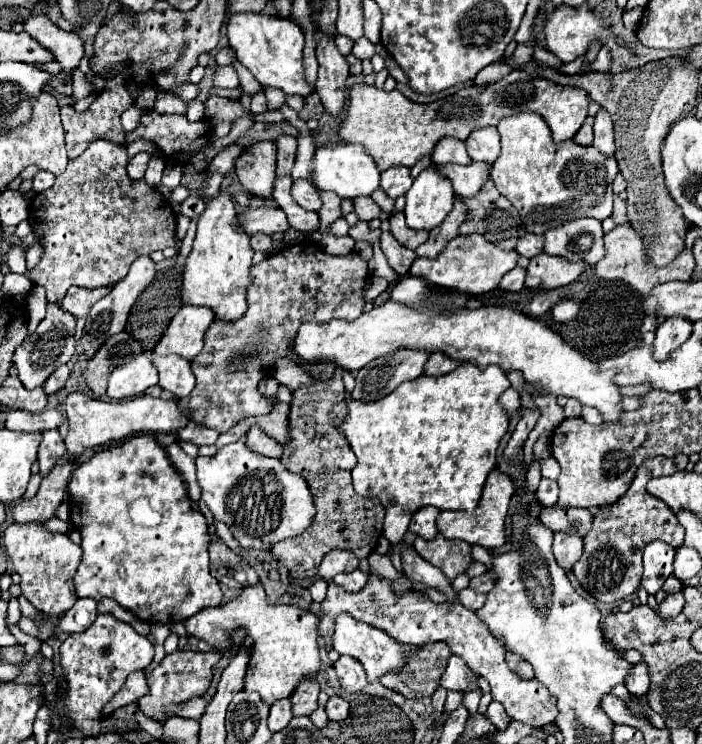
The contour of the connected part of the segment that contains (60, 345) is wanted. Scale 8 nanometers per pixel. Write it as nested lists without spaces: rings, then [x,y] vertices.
[[[48,304],[48,314],[46,318],[38,324],[34,334],[28,334],[26,342],[22,342],[16,352],[14,352],[14,366],[18,368],[18,378],[20,382],[32,390],[38,386],[44,386],[44,382],[50,378],[50,374],[60,366],[66,364],[72,354],[74,354],[74,346],[76,346],[76,338],[74,338],[74,326],[76,326],[76,318],[72,314],[66,314],[60,306],[56,304]]]

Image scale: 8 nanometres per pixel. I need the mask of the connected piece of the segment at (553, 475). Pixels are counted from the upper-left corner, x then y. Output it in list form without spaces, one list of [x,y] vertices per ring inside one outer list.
[[[554,456],[540,460],[540,469],[542,477],[550,478],[550,480],[556,480],[558,474],[560,474],[560,466],[558,466],[558,462],[556,462]]]

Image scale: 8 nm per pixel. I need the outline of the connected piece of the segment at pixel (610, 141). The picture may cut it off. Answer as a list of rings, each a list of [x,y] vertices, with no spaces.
[[[600,108],[600,112],[596,114],[594,146],[602,150],[602,154],[606,156],[614,156],[614,128],[612,128],[610,114],[604,108]]]

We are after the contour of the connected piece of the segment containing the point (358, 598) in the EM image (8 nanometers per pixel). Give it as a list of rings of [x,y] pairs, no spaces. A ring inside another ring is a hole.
[[[370,572],[368,584],[360,592],[354,592],[354,594],[346,592],[342,586],[330,582],[328,594],[322,602],[322,616],[320,616],[320,638],[324,640],[326,652],[332,650],[334,622],[340,612],[348,612],[358,622],[370,624],[404,644],[422,646],[422,644],[430,644],[430,642],[446,642],[456,656],[460,656],[474,672],[478,672],[482,678],[486,678],[490,682],[492,698],[496,702],[500,702],[506,708],[508,716],[516,722],[542,728],[546,724],[552,724],[554,718],[558,716],[554,696],[550,696],[548,690],[538,680],[518,678],[508,668],[508,664],[504,660],[506,650],[502,646],[498,646],[498,640],[490,634],[490,630],[486,630],[486,626],[482,626],[476,612],[462,606],[460,602],[434,604],[428,596],[424,596],[416,590],[396,594],[390,588],[390,580],[380,578],[374,572]]]

